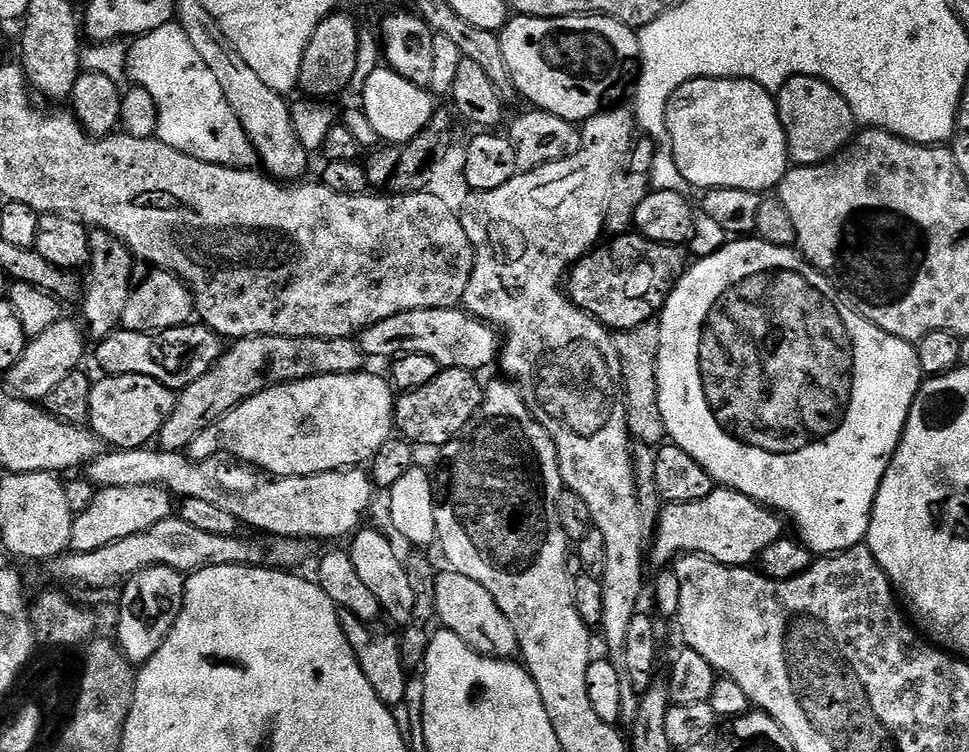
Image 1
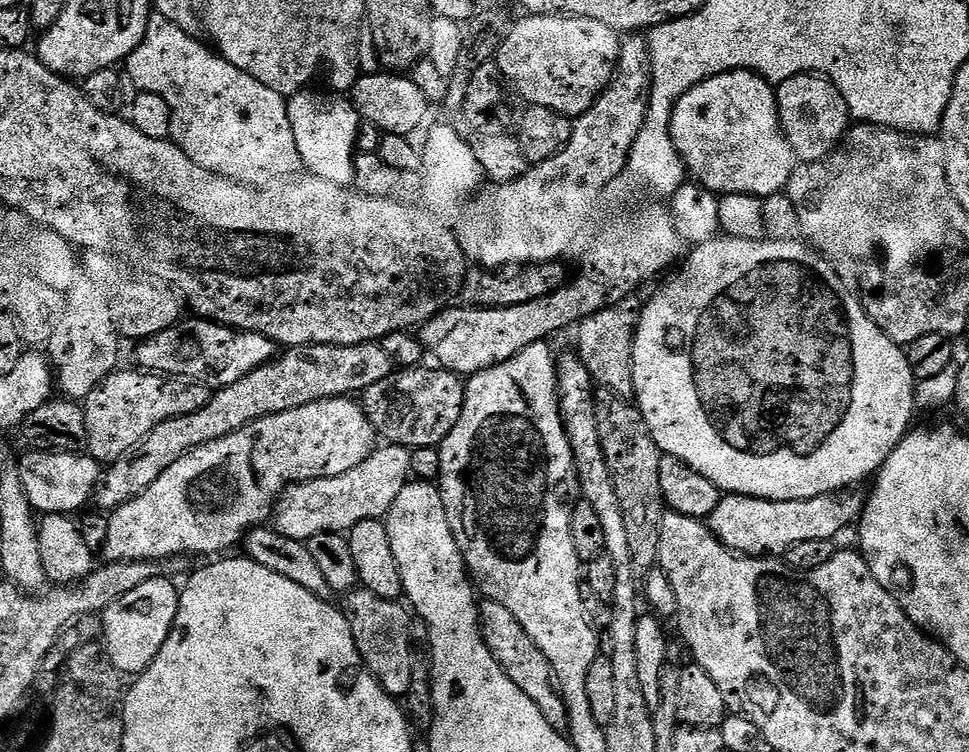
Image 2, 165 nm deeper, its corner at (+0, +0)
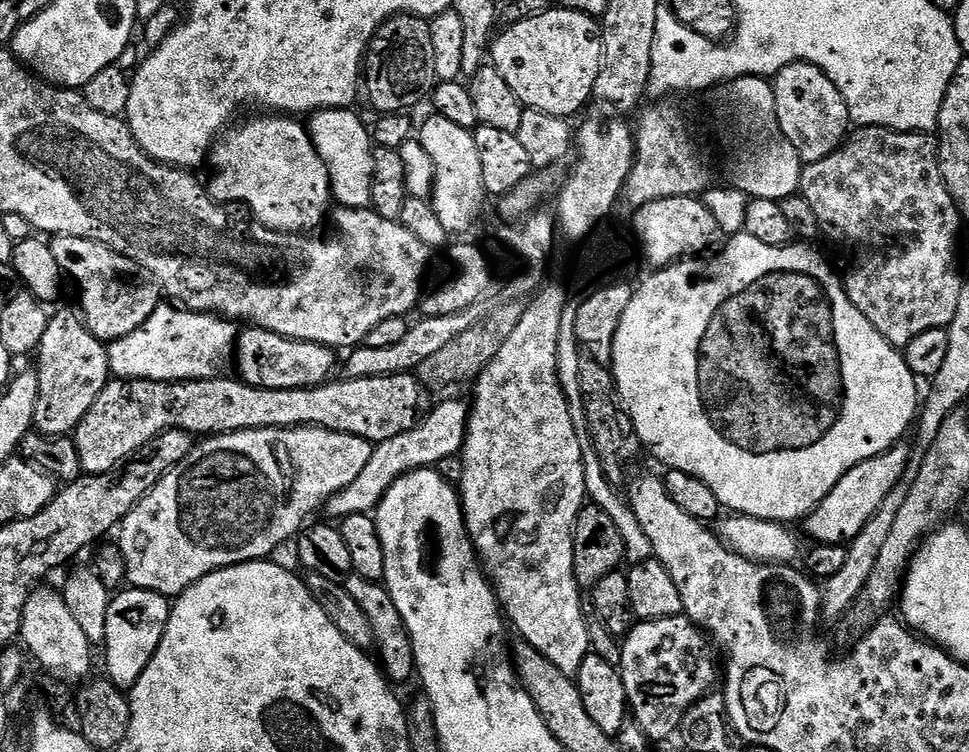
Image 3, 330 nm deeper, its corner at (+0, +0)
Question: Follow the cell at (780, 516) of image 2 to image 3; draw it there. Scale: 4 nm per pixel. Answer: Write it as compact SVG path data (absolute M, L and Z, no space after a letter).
M901 442L893 448L887 448L882 454L854 466L841 478L838 486L834 486L834 490L830 490L830 494L826 494L826 498L822 498L822 502L803 521L802 527L808 531L812 542L844 544L851 542L860 533L862 526L866 526L866 522L874 518L874 510L882 506L886 494L890 494L890 490L898 486L908 465L910 448L906 445L907 443Z

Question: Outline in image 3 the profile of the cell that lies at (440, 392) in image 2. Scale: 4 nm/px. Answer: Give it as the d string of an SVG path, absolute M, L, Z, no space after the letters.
M403 372L397 376L379 376L378 378L336 378L327 384L320 384L317 388L295 388L294 390L266 390L258 386L250 386L245 380L239 378L231 378L232 380L222 380L223 378L213 378L204 380L172 380L172 381L154 381L154 380L135 380L135 379L109 379L108 385L102 390L102 394L98 394L94 406L90 406L90 410L86 410L86 418L82 418L82 422L76 428L74 439L78 446L78 458L80 459L81 469L89 476L97 476L106 470L114 470L114 466L118 466L124 460L130 459L138 450L142 450L142 446L146 446L146 442L150 442L156 436L161 436L166 430L177 428L183 432L191 432L199 434L201 437L209 436L225 436L228 432L245 432L246 430L254 430L255 428L325 428L331 432L345 432L351 436L357 436L363 440L372 441L373 445L386 442L390 438L398 438L398 434L406 434L406 430L410 430L416 425L416 421L422 415L422 407L424 396L422 384L415 375Z

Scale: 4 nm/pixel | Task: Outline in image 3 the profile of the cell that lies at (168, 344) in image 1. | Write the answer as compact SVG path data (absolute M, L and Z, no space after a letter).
M248 326L237 335L235 342L234 351L234 366L236 364L235 375L241 380L245 380L250 386L258 386L259 388L265 388L266 390L294 390L295 388L317 388L320 384L327 384L333 379L334 373L332 371L337 371L338 368L338 356L333 349L327 348L326 346L319 344L318 342L306 341L306 340L295 340L294 338L286 338L282 334L274 334L270 330L265 328L258 328L255 326Z

